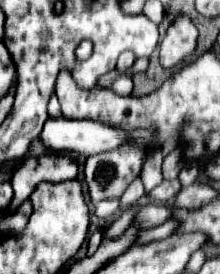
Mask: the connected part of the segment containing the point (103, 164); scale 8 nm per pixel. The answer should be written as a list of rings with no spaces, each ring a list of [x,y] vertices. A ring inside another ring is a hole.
[[[112,150],[112,152],[104,152],[104,154],[96,154],[90,156],[86,160],[86,168],[84,168],[84,176],[86,176],[86,184],[88,184],[88,192],[94,204],[98,204],[100,200],[108,200],[108,198],[120,198],[122,192],[126,190],[126,186],[140,174],[140,164],[142,158],[146,154],[138,154],[138,150]]]

